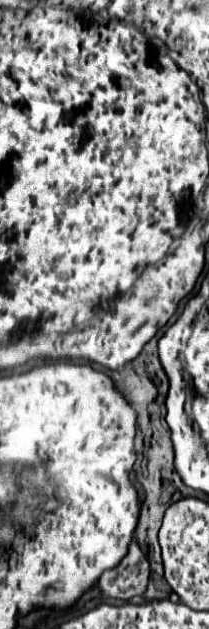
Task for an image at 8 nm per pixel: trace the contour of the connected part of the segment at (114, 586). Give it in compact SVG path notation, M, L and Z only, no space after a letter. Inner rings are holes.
M136 538L130 542L128 554L122 558L122 562L110 570L106 570L98 586L106 596L120 598L120 600L130 600L132 596L138 596L146 590L150 576L150 566L146 556L142 554Z

